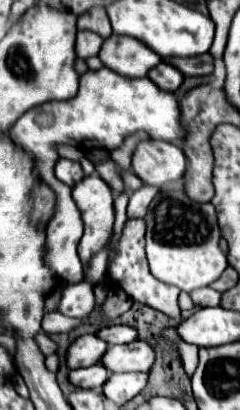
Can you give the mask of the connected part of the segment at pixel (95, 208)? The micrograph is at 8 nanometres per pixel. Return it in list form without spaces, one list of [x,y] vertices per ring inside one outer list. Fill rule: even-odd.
[[[97,174],[87,178],[71,188],[71,196],[84,224],[83,238],[77,248],[83,264],[87,264],[89,258],[107,244],[115,220],[111,188]]]

